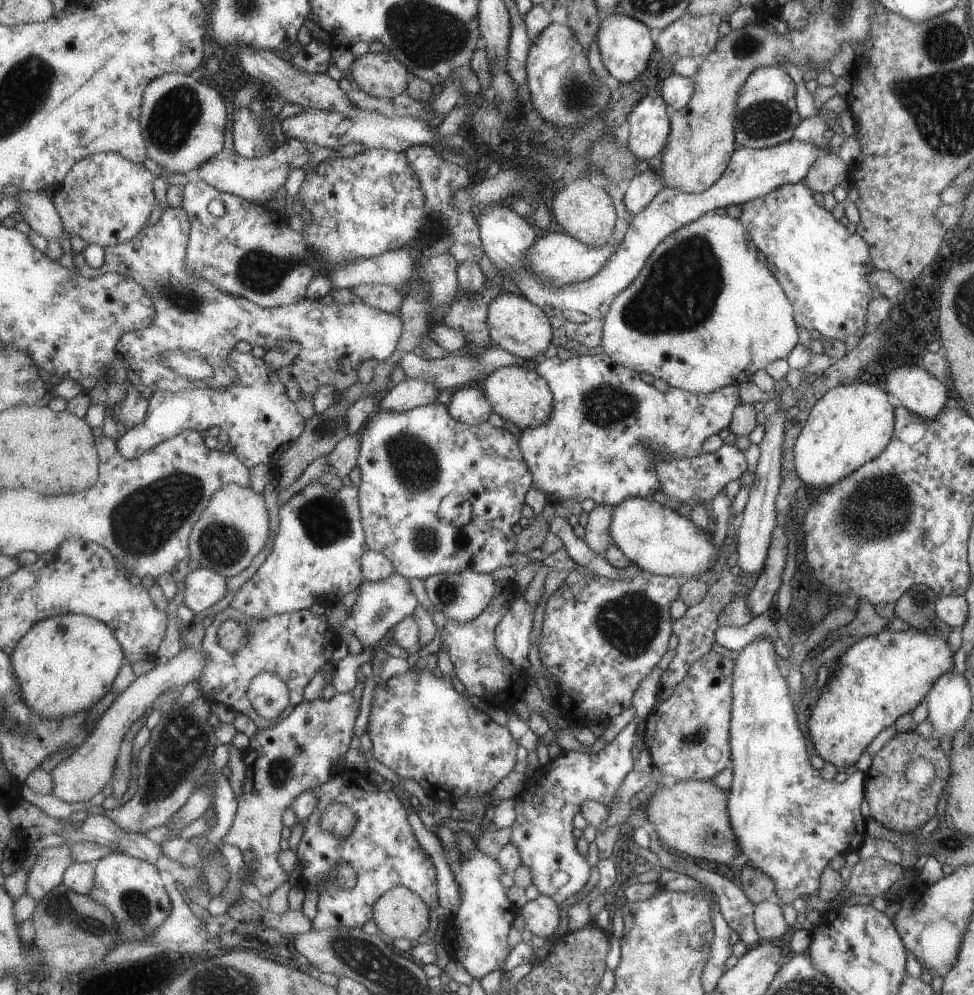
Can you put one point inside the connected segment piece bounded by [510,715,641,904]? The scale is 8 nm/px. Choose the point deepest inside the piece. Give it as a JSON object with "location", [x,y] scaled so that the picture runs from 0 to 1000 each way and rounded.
{"location":[557,836]}

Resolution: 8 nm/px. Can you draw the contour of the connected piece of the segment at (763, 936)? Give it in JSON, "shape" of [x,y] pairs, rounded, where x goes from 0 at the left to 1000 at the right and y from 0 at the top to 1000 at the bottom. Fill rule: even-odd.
{"shape":[[[793,903],[774,911],[773,928],[780,947],[802,945],[810,934],[802,913]]]}

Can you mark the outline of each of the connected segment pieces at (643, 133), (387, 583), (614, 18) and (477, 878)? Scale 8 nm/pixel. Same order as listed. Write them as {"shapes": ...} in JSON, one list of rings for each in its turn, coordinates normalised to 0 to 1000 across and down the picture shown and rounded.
{"shapes":[[[[662,96],[645,119],[647,151],[659,164],[681,154],[690,134],[688,111],[681,96]]],[[[409,576],[391,583],[391,585],[375,584],[368,593],[369,603],[360,612],[366,625],[363,635],[372,644],[376,658],[380,658],[385,651],[390,649],[387,647],[392,647],[399,643],[400,637],[408,627],[415,624],[416,621],[424,619],[426,611],[431,608],[430,601],[426,599],[426,595],[422,591],[422,585]]],[[[639,13],[623,15],[614,33],[613,44],[621,68],[636,83],[646,84],[662,72],[668,54],[672,52],[674,40],[660,22]]],[[[469,845],[467,848],[467,852],[459,854],[458,860],[473,890],[475,907],[468,919],[465,935],[461,935],[459,943],[463,945],[461,953],[467,964],[484,981],[495,984],[506,975],[515,975],[523,961],[523,937],[531,921],[531,914],[511,882],[513,878],[521,876],[510,866],[509,860],[500,860],[494,854],[477,860],[471,856]]]]}

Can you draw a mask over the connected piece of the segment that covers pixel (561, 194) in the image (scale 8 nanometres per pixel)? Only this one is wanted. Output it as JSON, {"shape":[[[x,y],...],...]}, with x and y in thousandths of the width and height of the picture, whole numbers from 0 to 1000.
{"shape":[[[593,178],[580,183],[578,189],[572,191],[567,207],[570,220],[580,234],[609,249],[627,243],[634,223],[632,205],[621,189],[610,187],[604,178]]]}

